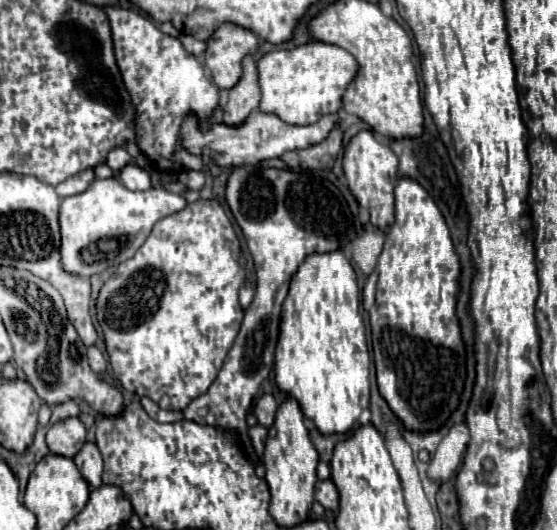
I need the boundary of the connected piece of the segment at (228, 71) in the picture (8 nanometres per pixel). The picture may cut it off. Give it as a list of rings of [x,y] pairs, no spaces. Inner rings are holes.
[[[234,23],[220,25],[212,33],[212,37],[206,41],[206,51],[204,51],[204,65],[210,69],[214,83],[220,89],[232,89],[238,83],[240,75],[242,75],[242,59],[244,59],[244,55],[256,53],[258,45],[260,45],[260,39],[252,31],[248,31],[244,27],[238,27]]]

